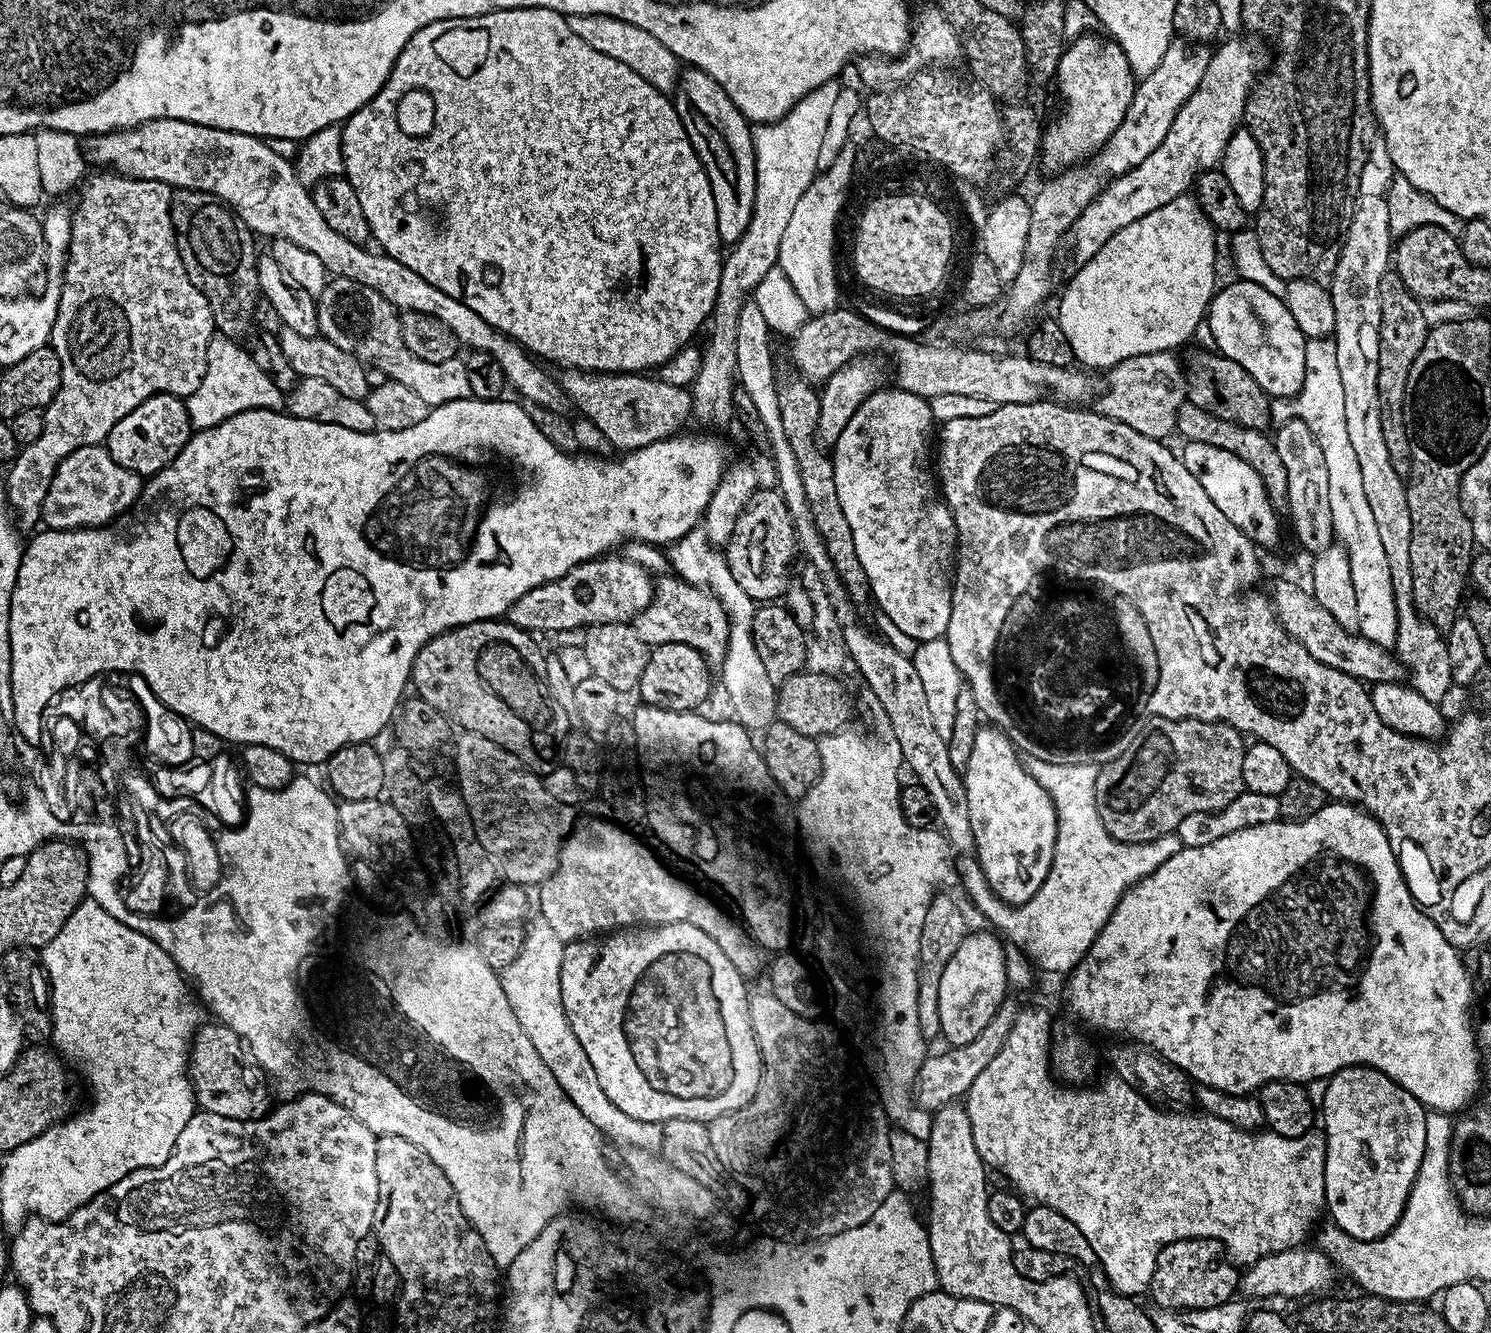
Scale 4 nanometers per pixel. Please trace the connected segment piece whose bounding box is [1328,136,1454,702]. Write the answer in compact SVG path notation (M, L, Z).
M1377 136L1372 140L1366 164L1362 168L1360 179L1360 197L1357 200L1354 218L1350 222L1350 230L1344 239L1342 254L1339 255L1338 266L1331 278L1329 292L1334 302L1335 330L1332 339L1335 342L1338 374L1342 378L1342 395L1346 410L1346 431L1350 433L1350 443L1354 455L1358 458L1358 466L1362 466L1362 491L1370 501L1370 510L1374 514L1374 523L1378 534L1382 537L1382 550L1386 550L1386 560L1390 562L1390 580L1396 595L1398 610L1398 638L1394 655L1406 669L1410 687L1418 690L1422 698L1443 701L1443 696L1454 688L1452 671L1450 670L1450 654L1445 633L1434 627L1425 616L1420 615L1414 600L1414 578L1410 578L1410 502L1406 502L1406 482L1390 460L1386 448L1385 435L1382 434L1382 410L1378 394L1378 372L1380 366L1380 330L1381 330L1381 282L1389 271L1394 252L1394 237L1390 230L1389 202L1386 197L1388 188L1396 175L1390 152L1386 149L1383 137Z

